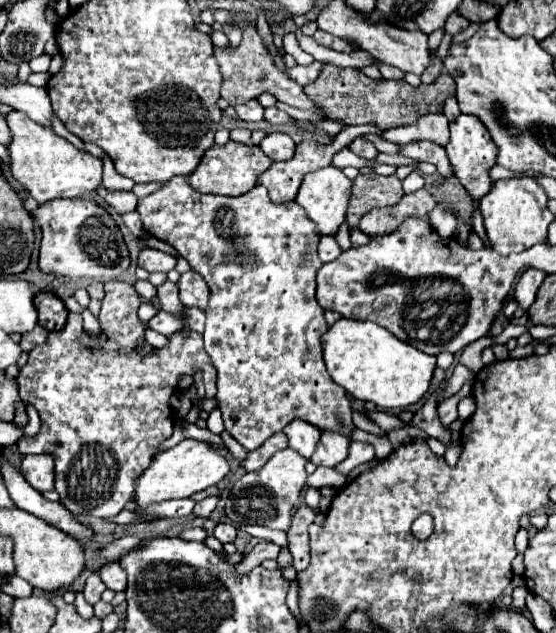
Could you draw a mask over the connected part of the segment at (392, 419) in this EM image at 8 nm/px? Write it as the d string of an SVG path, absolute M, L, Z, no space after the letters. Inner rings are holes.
M371 411L371 413L369 413L369 419L371 419L373 423L377 423L385 433L391 431L391 429L395 429L395 427L403 427L403 425L405 425L405 423L401 423L399 417L383 413L383 411Z

